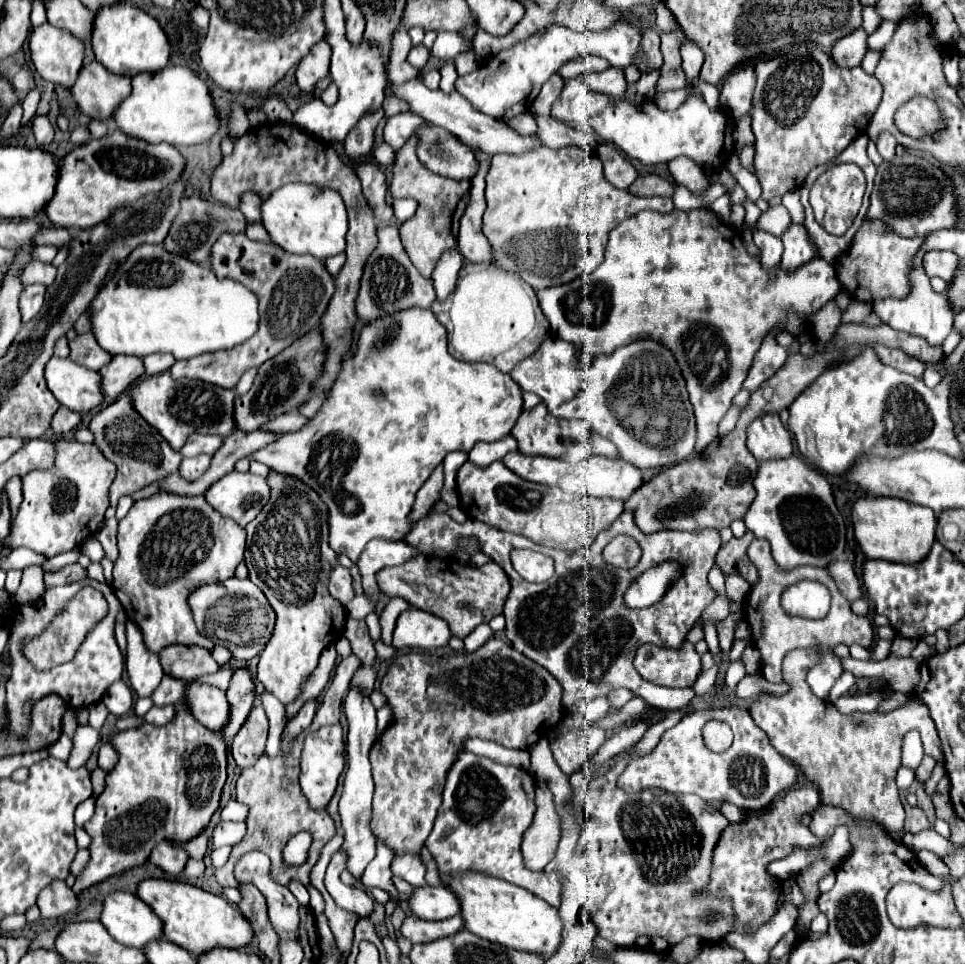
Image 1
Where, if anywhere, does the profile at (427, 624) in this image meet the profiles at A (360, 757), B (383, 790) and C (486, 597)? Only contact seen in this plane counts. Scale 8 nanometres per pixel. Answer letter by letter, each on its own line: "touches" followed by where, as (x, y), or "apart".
A: apart
B: touches (416, 649)
C: touches (434, 615)

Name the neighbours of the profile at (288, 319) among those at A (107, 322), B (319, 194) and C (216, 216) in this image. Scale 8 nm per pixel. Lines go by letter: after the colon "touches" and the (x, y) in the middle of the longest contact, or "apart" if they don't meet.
A: touches (257, 312)
B: touches (295, 253)
C: touches (218, 238)

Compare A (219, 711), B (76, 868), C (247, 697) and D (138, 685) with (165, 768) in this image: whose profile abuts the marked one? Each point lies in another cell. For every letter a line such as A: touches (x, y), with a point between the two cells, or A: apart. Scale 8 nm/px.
A: touches (196, 720)
B: touches (86, 863)
C: touches (222, 738)
D: apart

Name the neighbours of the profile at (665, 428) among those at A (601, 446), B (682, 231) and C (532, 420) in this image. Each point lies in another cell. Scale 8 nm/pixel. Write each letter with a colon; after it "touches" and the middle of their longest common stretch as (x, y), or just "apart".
A: touches (610, 441)
B: touches (625, 345)
C: touches (566, 418)

